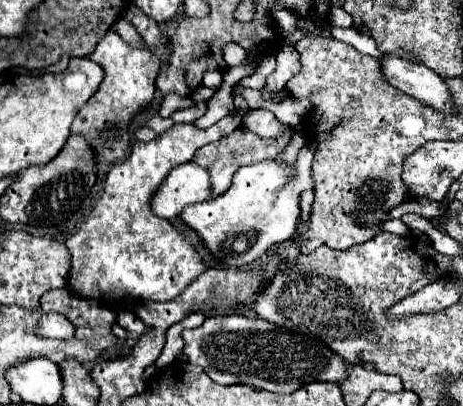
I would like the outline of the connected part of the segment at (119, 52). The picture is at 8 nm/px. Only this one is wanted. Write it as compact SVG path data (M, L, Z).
M108 30L104 34L90 58L102 66L104 80L100 82L96 94L76 114L70 132L86 138L98 164L116 164L122 162L130 152L130 124L134 116L152 102L156 90L154 82L160 72L160 58L148 48L142 50L128 46L114 30Z

